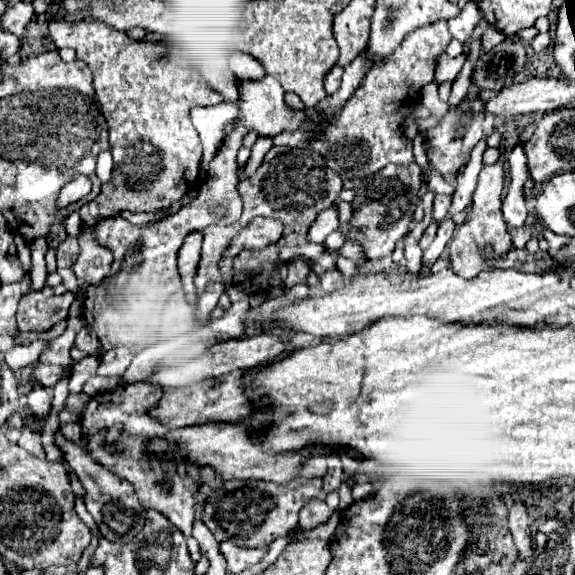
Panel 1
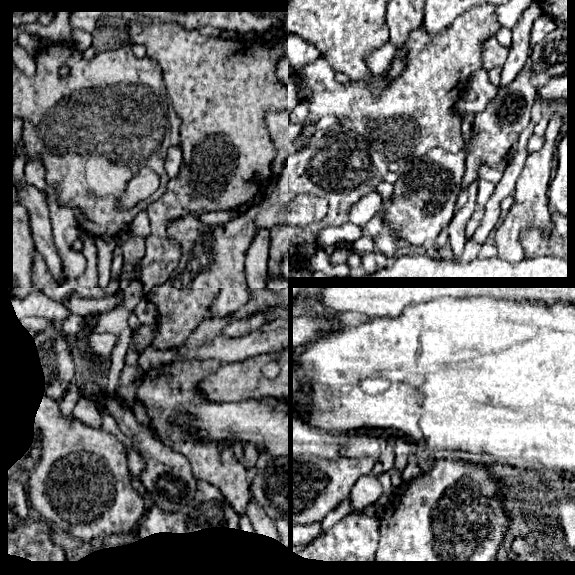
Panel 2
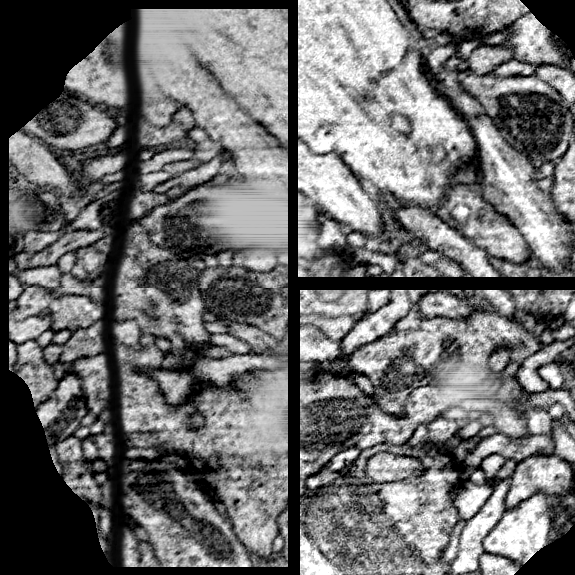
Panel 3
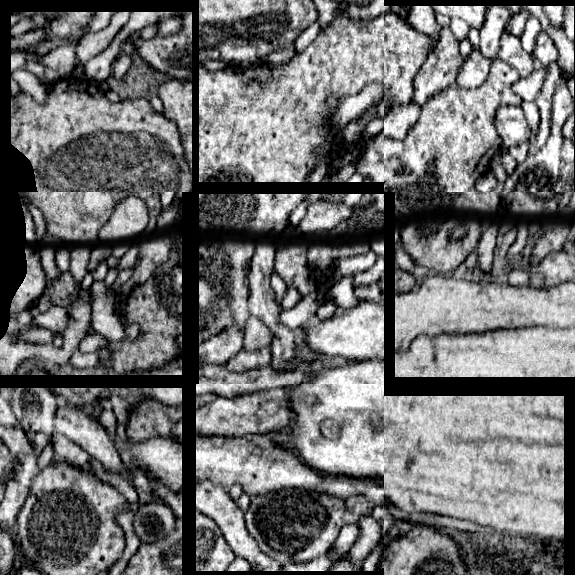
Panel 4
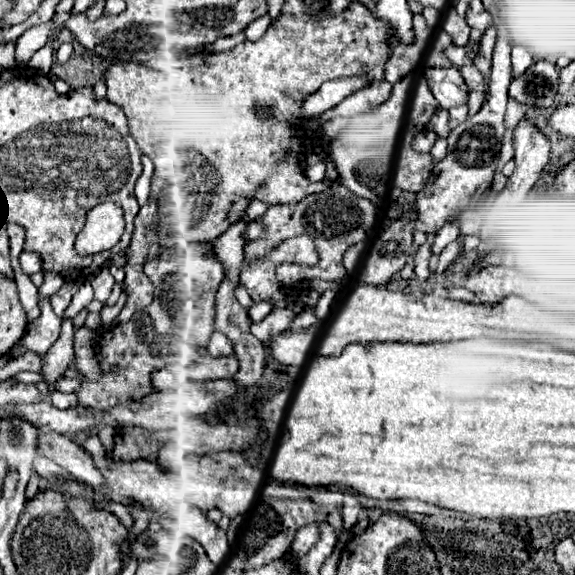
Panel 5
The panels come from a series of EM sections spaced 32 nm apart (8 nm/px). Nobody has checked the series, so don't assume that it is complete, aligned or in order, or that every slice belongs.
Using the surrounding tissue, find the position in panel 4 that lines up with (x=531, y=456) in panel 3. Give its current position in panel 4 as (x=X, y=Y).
(x=42, y=291)

